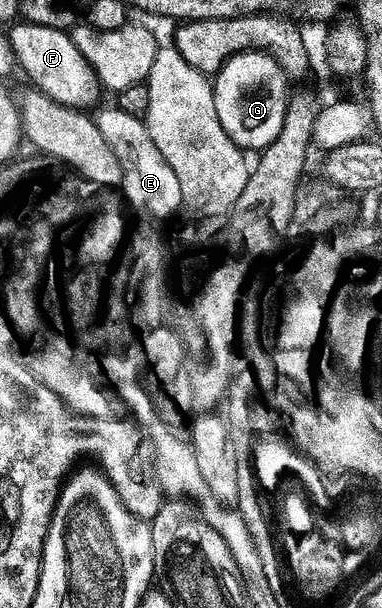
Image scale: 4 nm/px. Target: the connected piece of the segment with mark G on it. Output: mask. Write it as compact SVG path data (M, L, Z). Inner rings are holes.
M241 52L225 61L215 77L213 90L218 121L232 143L254 154L264 152L275 143L279 134L283 134L287 118L291 95L289 84L290 77L286 76L277 59L265 52Z

